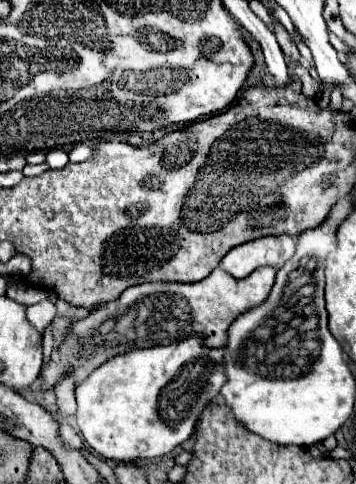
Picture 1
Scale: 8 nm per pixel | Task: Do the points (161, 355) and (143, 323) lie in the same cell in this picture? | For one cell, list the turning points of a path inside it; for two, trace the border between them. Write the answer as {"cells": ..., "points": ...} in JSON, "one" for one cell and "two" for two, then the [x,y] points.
{"cells":"two","points":[[149,347],[168,345],[192,334],[200,335],[206,346],[212,348],[227,347]]}

